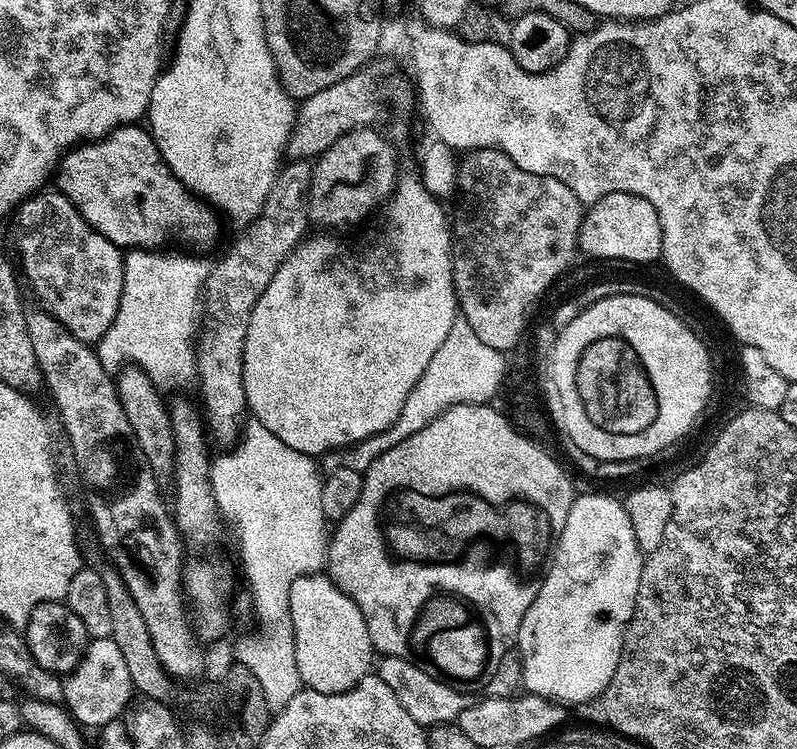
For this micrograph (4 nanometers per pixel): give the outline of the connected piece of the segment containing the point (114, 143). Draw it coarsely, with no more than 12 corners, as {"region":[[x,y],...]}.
{"region":[[147,127],[65,153],[54,184],[121,250],[208,248]]}

